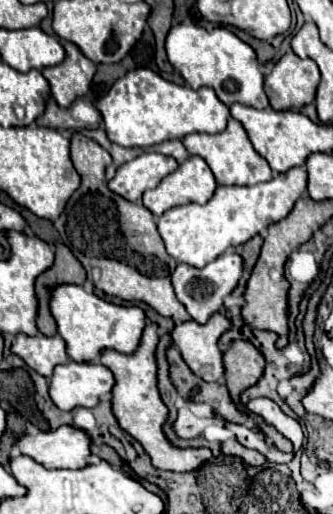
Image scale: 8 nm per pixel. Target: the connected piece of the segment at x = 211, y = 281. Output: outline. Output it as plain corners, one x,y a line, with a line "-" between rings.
231,249
231,251
225,251
221,257
217,257
215,261
211,261
209,265
205,265
203,269
195,269
191,265
181,263
173,271
171,279
173,279
177,299
183,303
183,307
193,317
193,321
203,325
213,313
217,313
223,307
223,299
237,287
241,273
243,273
243,259
239,253

